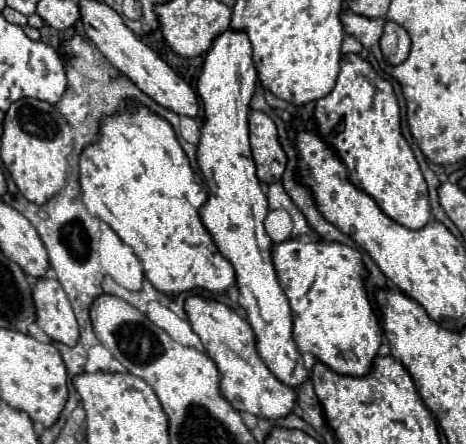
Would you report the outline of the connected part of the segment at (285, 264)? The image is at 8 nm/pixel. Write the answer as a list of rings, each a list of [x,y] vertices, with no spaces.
[[[296,238],[272,244],[272,262],[292,308],[292,336],[298,350],[314,354],[338,374],[364,376],[382,342],[374,308],[368,304],[360,252],[340,242],[300,242]]]

